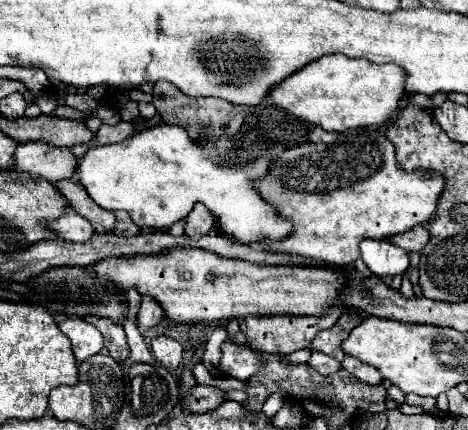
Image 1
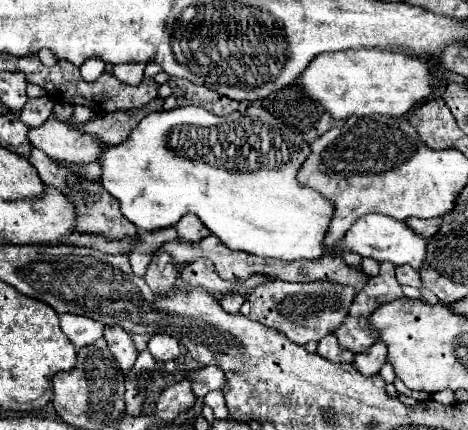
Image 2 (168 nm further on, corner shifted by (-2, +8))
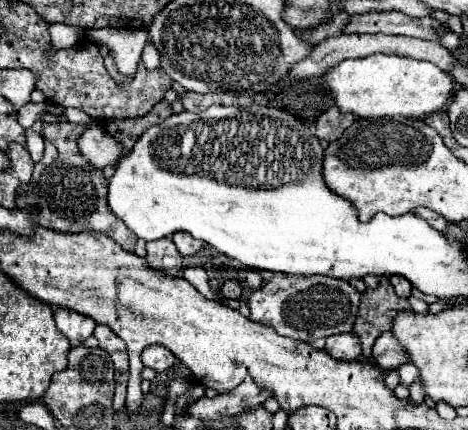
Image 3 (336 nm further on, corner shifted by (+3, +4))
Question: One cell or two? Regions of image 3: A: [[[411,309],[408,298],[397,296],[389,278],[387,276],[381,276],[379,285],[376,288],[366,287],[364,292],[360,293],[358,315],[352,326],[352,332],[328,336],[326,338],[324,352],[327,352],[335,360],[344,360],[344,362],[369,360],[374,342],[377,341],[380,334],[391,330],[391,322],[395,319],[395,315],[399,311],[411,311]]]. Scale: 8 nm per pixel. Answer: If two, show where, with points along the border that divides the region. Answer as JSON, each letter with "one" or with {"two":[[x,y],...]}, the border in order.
{"A":{"two":[[351,333],[358,337],[363,359]]}}

